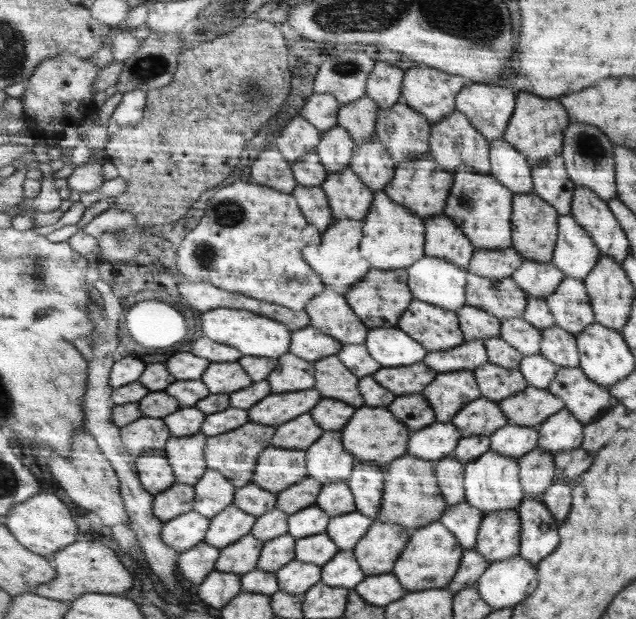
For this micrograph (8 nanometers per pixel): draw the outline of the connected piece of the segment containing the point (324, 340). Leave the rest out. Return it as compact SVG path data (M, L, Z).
M312 325L291 331L291 334L289 350L304 360L316 362L326 356L338 354L343 347L342 342Z

